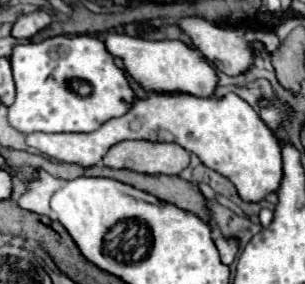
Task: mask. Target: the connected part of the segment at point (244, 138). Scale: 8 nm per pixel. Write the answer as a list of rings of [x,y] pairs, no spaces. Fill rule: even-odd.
[[[147,92],[145,98],[135,98],[129,112],[119,118],[103,122],[95,132],[87,134],[45,134],[33,132],[25,136],[25,144],[37,148],[41,154],[59,162],[79,164],[83,168],[95,166],[103,160],[107,150],[123,140],[151,140],[175,142],[199,156],[207,166],[233,182],[245,202],[259,202],[265,194],[279,188],[283,176],[281,148],[271,130],[259,118],[257,110],[229,92],[223,98],[199,98],[183,92]]]

